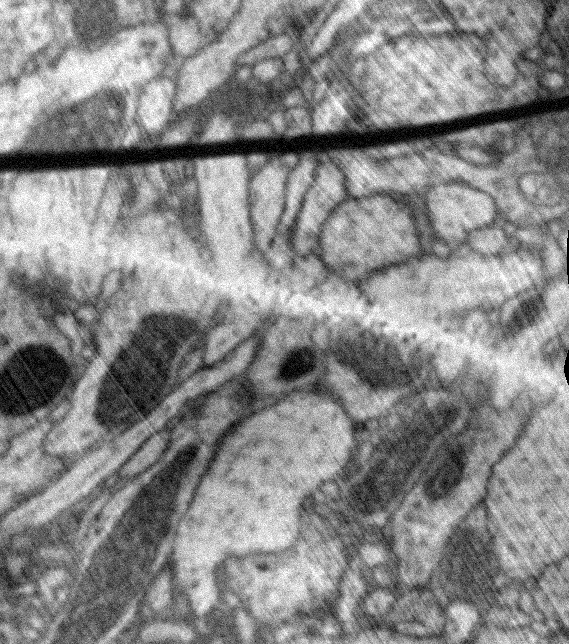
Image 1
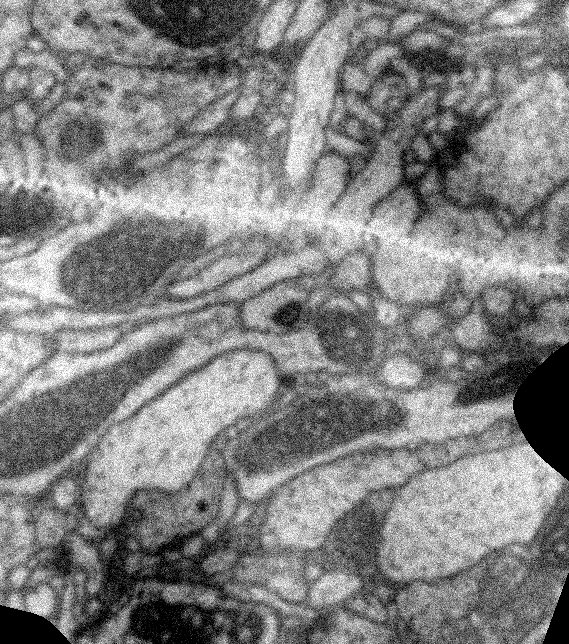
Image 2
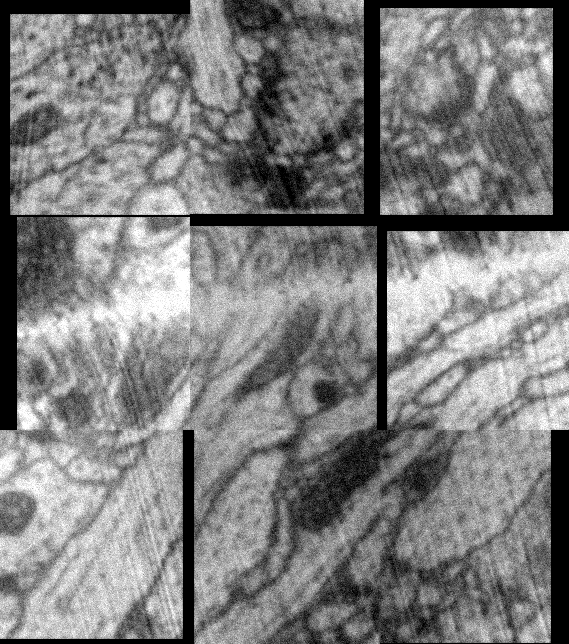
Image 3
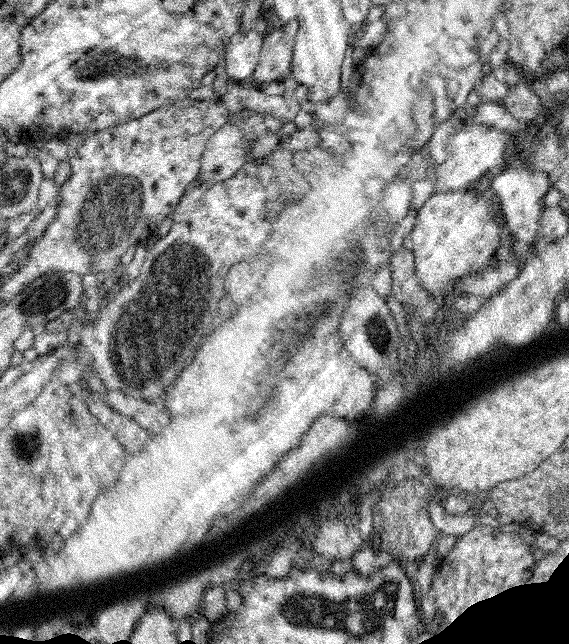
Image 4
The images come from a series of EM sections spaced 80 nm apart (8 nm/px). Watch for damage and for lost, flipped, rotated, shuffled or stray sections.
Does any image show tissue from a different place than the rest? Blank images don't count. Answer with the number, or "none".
none

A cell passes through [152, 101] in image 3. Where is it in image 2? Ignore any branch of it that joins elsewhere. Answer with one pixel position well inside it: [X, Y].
[270, 30]

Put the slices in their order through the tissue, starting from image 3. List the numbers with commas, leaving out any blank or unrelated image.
3, 4, 2, 1

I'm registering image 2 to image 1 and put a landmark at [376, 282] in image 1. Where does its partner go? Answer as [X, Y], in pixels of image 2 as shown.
[400, 302]

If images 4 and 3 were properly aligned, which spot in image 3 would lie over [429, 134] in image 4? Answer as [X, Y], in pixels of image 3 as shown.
[337, 188]

